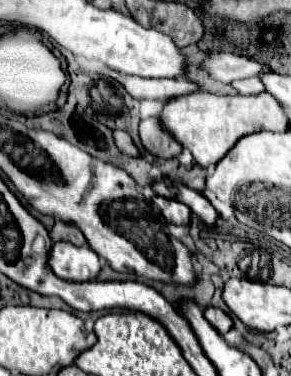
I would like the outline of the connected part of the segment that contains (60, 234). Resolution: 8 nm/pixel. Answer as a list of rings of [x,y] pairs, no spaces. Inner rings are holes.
[[[55,221],[49,237],[51,237],[53,243],[55,241],[71,241],[73,245],[87,245],[87,241],[85,241],[85,237],[81,235],[79,229],[75,229],[71,225],[63,225],[61,221]]]

